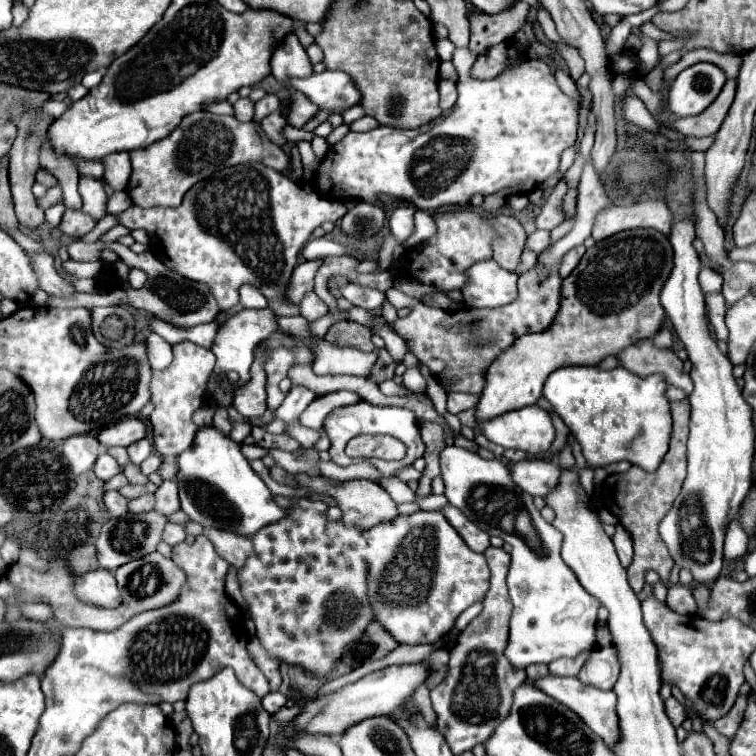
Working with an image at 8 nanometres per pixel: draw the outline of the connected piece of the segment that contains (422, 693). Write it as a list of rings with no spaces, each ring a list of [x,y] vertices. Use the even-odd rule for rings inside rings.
[[[421,685],[413,695],[413,699],[427,724],[432,726],[436,722],[436,714],[432,709],[430,691],[426,685]]]

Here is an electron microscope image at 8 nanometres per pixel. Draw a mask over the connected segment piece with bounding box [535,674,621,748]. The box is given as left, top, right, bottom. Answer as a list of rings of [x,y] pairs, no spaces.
[[[551,674],[541,678],[541,680],[535,680],[535,684],[541,686],[541,690],[545,690],[557,702],[569,706],[595,734],[601,734],[601,738],[605,740],[605,744],[609,748],[613,748],[619,742],[621,732],[619,732],[619,718],[615,712],[617,696],[613,690],[599,690],[595,686],[583,684],[579,678],[559,678],[559,676],[551,676]]]

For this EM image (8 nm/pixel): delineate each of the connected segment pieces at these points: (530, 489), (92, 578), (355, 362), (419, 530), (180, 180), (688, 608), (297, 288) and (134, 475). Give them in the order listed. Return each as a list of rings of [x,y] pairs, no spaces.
[[[521,460],[515,464],[507,464],[511,480],[527,494],[541,496],[549,494],[549,490],[557,484],[561,468],[553,462],[545,460]]]
[[[97,568],[83,574],[75,584],[75,596],[81,602],[99,608],[115,608],[121,604],[117,582],[113,574],[105,568]]]
[[[313,340],[311,350],[315,352],[313,372],[317,376],[325,374],[353,374],[353,376],[369,376],[377,354],[359,352],[355,348],[339,348],[329,344],[327,340]]]
[[[419,510],[411,516],[397,516],[391,522],[365,530],[363,538],[367,542],[369,602],[375,612],[375,620],[397,640],[397,644],[437,642],[437,638],[445,636],[455,626],[459,614],[471,604],[483,600],[489,590],[489,568],[485,556],[469,550],[441,512]]]
[[[207,110],[187,114],[167,138],[129,154],[133,162],[133,172],[126,191],[133,204],[141,208],[177,207],[193,184],[229,166],[261,162],[281,174],[289,174],[291,168],[289,154],[271,144],[259,124],[253,126],[253,122],[237,122],[237,118],[233,116],[211,114]]]
[[[681,584],[669,586],[667,606],[677,614],[695,614],[695,610],[697,610],[697,602],[691,594],[691,588],[681,586]]]
[[[317,258],[317,260],[311,260],[311,262],[301,262],[295,266],[293,274],[291,274],[291,280],[289,280],[289,286],[285,290],[285,300],[289,304],[297,304],[301,302],[303,294],[313,290],[313,278],[321,266],[321,260],[323,258]]]
[[[131,462],[125,466],[125,470],[123,470],[123,474],[127,476],[127,480],[131,482],[131,484],[147,484],[149,482],[149,478],[145,476],[145,474],[141,474],[141,470],[139,470],[139,466],[133,466]]]

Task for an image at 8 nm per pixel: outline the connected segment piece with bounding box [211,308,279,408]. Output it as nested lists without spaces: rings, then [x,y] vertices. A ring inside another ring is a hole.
[[[263,308],[263,310],[241,310],[241,312],[235,312],[233,316],[229,316],[223,324],[219,324],[217,328],[217,334],[215,334],[215,340],[211,344],[211,352],[217,356],[217,364],[215,364],[215,400],[219,406],[223,408],[229,408],[233,406],[233,396],[235,396],[235,390],[245,386],[249,380],[251,380],[251,362],[255,360],[253,356],[253,350],[259,342],[263,342],[271,332],[275,332],[279,326],[277,326],[277,318],[273,314],[273,310],[269,308]],[[235,372],[239,376],[239,380],[235,382],[235,386],[231,390],[223,388],[221,382],[223,380],[229,380],[229,374]]]

